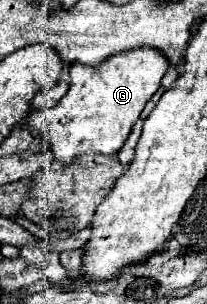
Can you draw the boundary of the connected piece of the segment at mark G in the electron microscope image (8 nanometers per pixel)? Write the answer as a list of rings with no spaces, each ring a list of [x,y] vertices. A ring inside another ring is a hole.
[[[149,48],[127,50],[125,54],[109,58],[99,68],[73,64],[69,68],[71,88],[57,102],[57,106],[47,110],[31,108],[19,122],[19,126],[31,132],[43,132],[49,140],[49,150],[53,152],[55,162],[61,164],[71,164],[89,150],[105,156],[117,156],[145,102],[159,90],[161,78],[167,68],[169,64],[165,62],[165,58],[161,58],[157,50]]]

